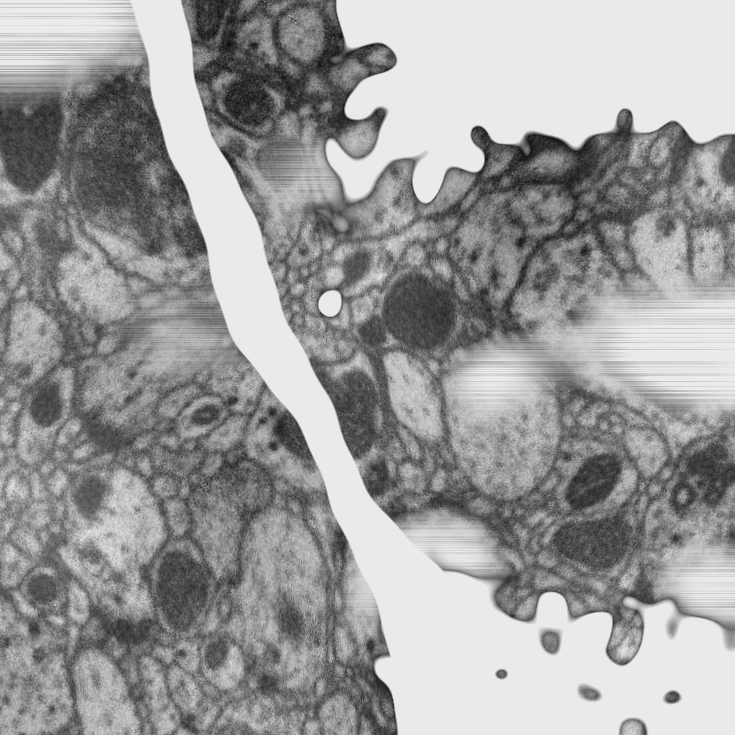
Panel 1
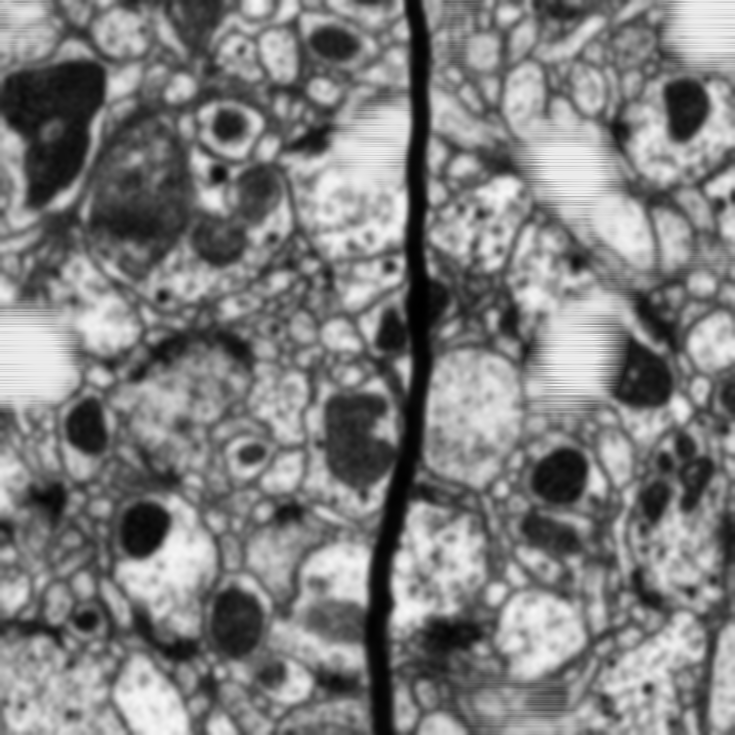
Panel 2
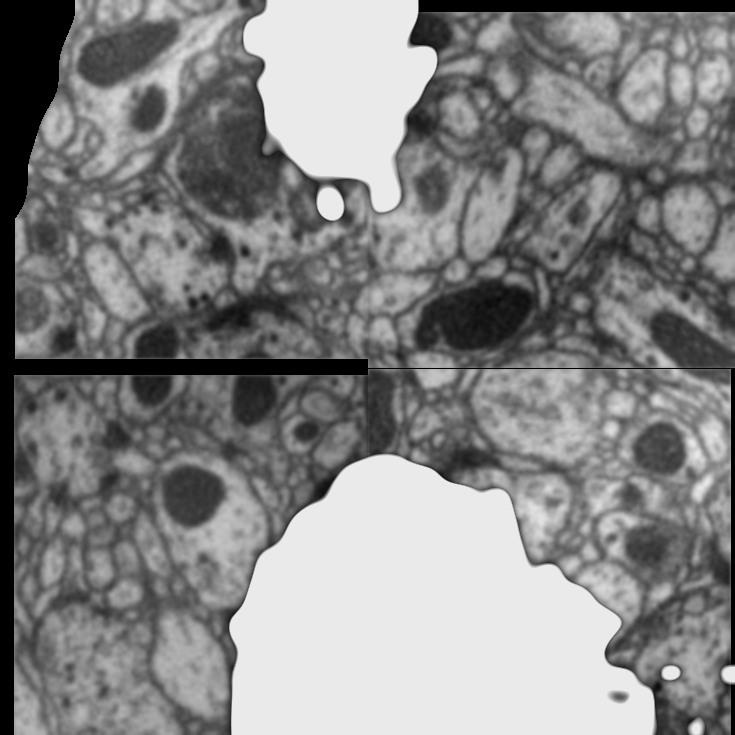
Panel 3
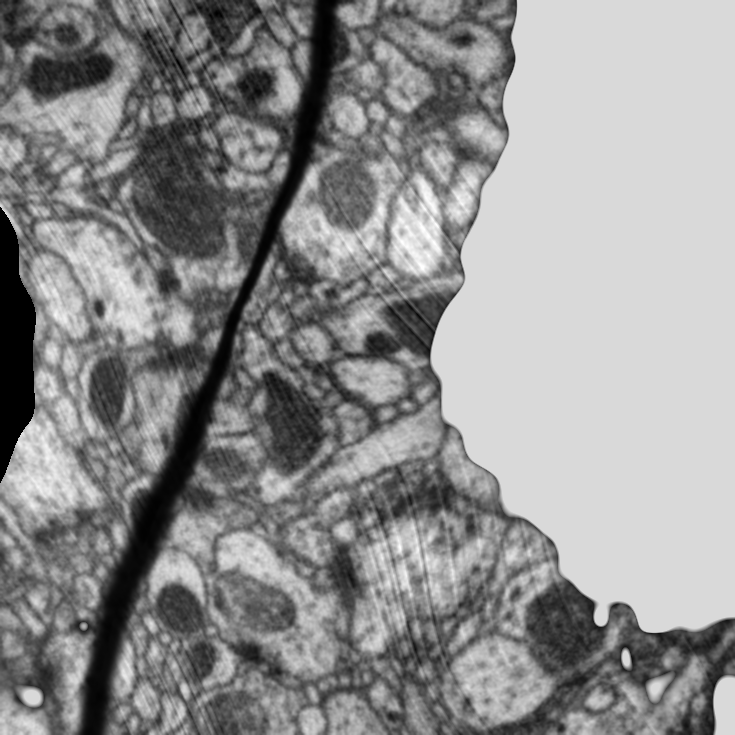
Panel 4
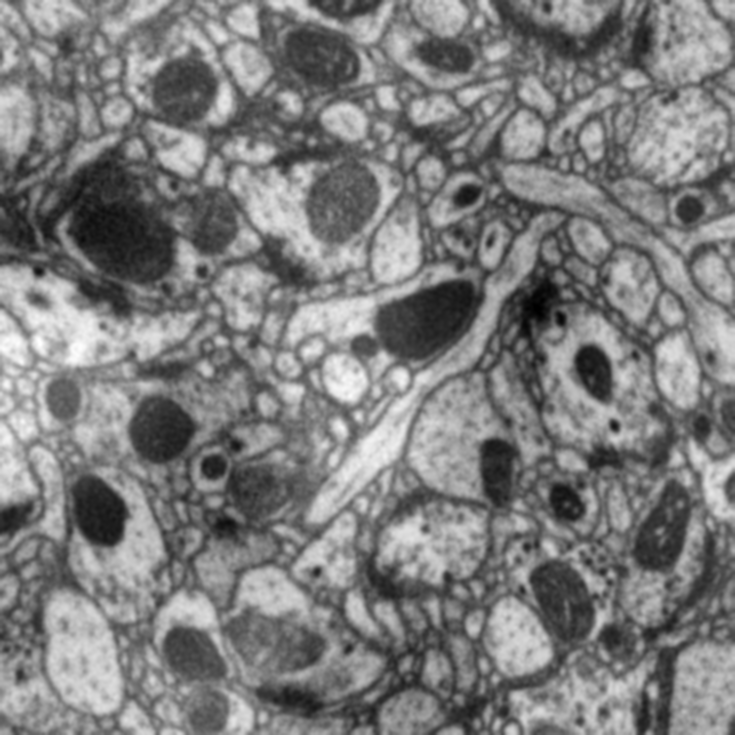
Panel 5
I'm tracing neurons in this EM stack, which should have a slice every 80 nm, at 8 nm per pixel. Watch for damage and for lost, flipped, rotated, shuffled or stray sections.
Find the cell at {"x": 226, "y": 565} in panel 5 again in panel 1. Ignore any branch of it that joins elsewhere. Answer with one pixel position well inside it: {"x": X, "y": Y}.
{"x": 222, "y": 508}

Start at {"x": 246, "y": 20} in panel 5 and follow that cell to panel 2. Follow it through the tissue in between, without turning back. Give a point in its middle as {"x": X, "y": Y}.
{"x": 258, "y": 4}

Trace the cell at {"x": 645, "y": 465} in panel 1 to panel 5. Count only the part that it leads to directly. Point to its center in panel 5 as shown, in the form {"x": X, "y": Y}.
{"x": 621, "y": 520}

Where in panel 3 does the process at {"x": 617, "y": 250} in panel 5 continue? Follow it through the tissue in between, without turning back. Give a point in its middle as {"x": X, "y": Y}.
{"x": 732, "y": 253}

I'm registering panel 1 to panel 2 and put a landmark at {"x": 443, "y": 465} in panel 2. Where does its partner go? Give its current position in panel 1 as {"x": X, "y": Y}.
{"x": 486, "y": 489}

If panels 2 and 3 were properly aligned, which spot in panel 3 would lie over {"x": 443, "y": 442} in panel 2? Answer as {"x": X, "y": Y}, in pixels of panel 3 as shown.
{"x": 514, "y": 417}

